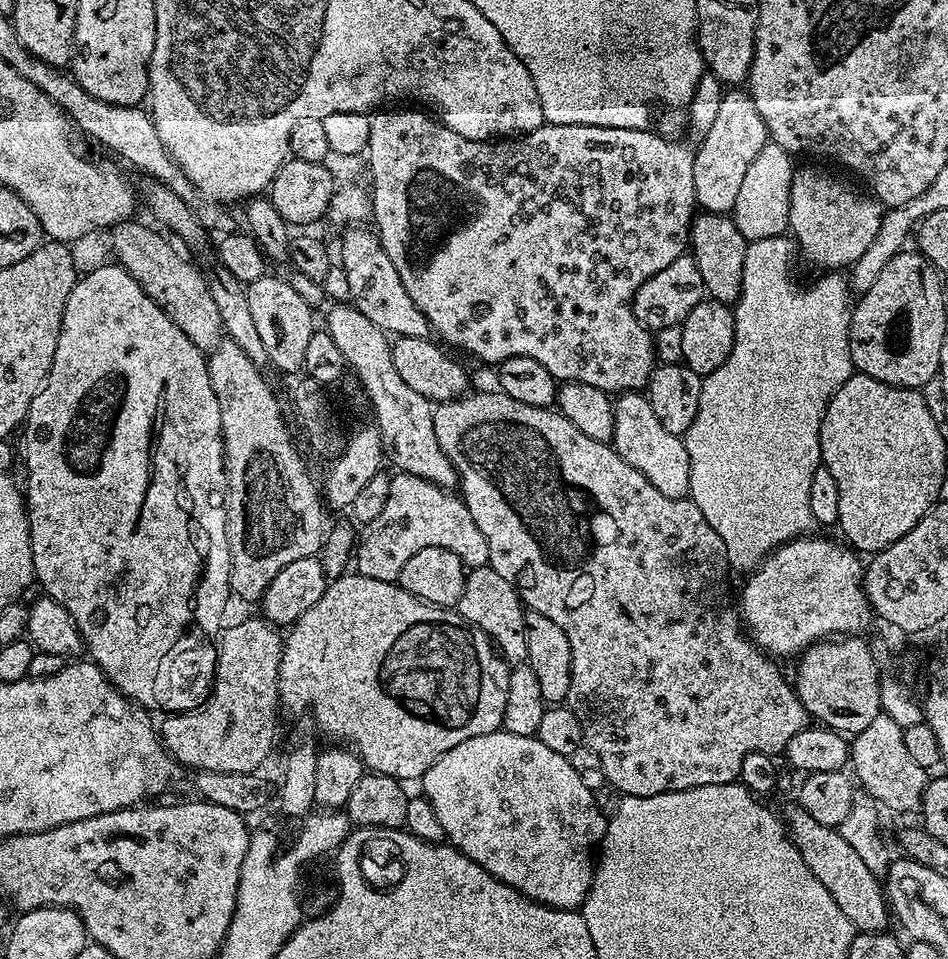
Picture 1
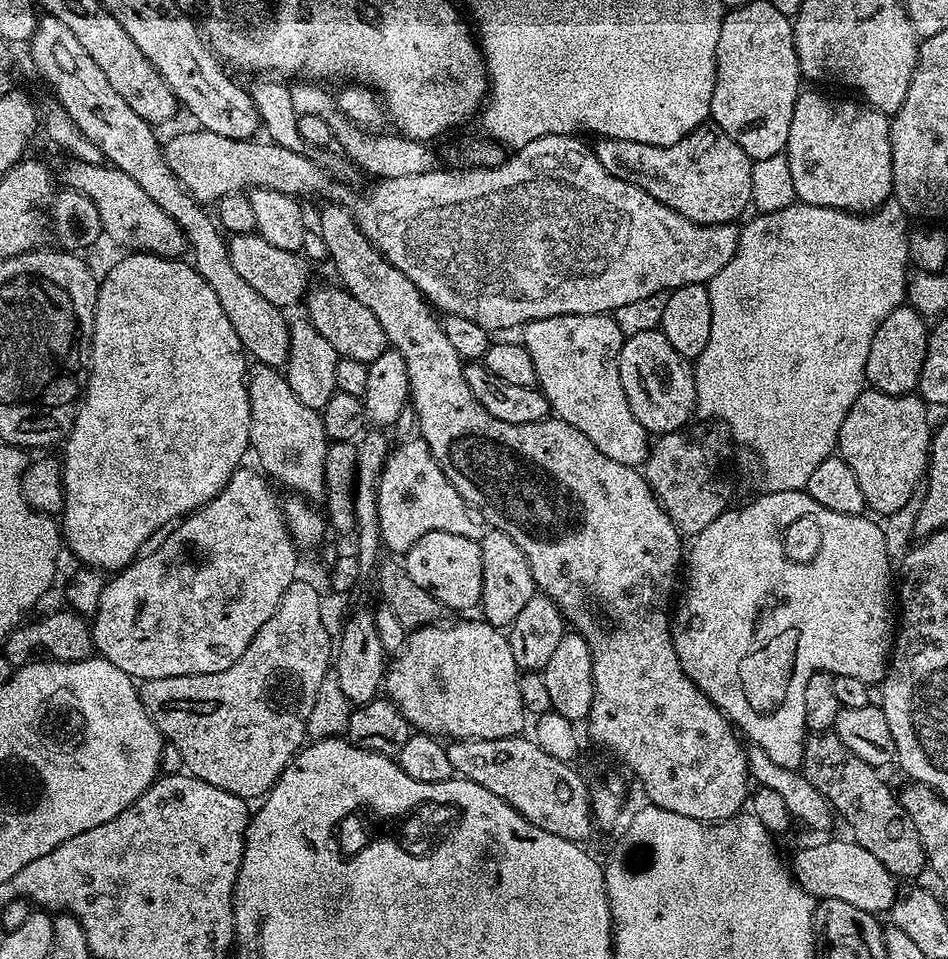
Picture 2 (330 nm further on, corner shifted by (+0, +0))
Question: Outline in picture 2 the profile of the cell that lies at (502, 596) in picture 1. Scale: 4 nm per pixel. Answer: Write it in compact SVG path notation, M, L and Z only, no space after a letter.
M492 528L478 543L482 550L482 594L478 608L484 611L481 612L483 619L495 628L504 630L516 621L518 614L522 614L526 602L537 595L534 574L526 562L526 554L518 550L510 534L502 534L502 530Z

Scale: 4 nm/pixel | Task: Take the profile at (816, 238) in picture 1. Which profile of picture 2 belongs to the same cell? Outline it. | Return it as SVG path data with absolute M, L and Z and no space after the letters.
M804 90L794 102L786 155L799 203L857 214L871 214L889 203L892 196L889 117L877 108L852 100L835 100L820 92Z

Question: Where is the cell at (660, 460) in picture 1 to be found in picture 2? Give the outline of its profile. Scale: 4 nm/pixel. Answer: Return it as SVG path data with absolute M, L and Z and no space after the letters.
M570 314L555 316L541 320L529 320L523 325L522 343L534 358L536 383L548 400L548 407L559 419L565 420L574 430L582 430L606 458L614 458L614 462L622 462L622 466L639 469L648 458L650 451L650 434L634 418L634 410L630 410L630 402L626 402L626 390L622 390L620 377L620 351L625 342L623 330L618 322L608 314Z

